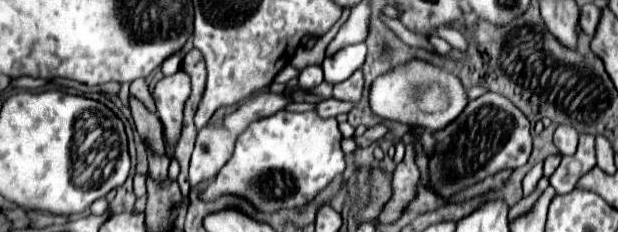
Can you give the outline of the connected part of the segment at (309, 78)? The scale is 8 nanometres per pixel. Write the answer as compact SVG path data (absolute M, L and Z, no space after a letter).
M307 66L299 74L299 86L303 90L311 90L311 88L319 86L321 82L323 82L323 70L321 70L321 66Z

